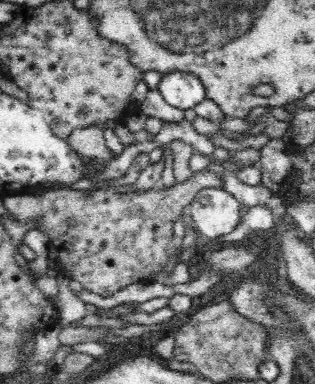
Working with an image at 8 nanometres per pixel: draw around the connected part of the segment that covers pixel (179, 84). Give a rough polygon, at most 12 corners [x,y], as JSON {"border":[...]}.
{"border":[[192,72],[164,73],[158,89],[167,104],[191,114],[206,100]]}

